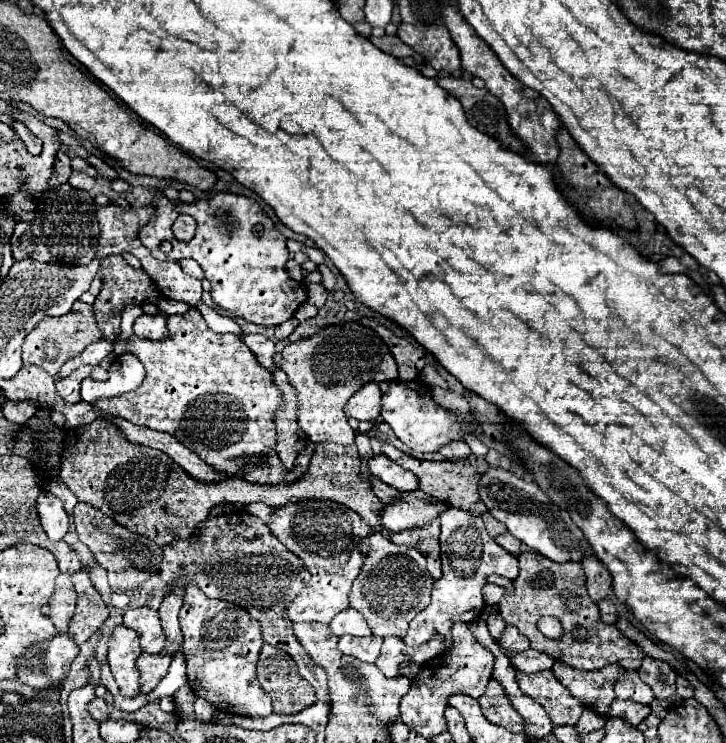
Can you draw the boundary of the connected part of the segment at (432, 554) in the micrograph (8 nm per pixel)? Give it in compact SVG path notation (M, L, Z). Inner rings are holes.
M439 521L423 525L421 529L409 529L401 533L389 533L389 541L395 545L407 545L421 551L427 559L429 573L433 579L441 577L441 559L439 559Z

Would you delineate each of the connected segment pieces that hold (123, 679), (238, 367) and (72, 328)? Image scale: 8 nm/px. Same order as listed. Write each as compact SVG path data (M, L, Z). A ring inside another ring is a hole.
M119 625L113 631L109 641L109 667L123 695L133 697L139 695L139 673L135 669L135 661L141 655L139 637L133 629Z
M189 309L185 315L167 317L167 335L161 341L149 341L131 335L127 339L127 353L133 353L145 365L145 379L135 391L97 399L93 407L99 417L119 417L147 429L171 433L183 445L189 445L207 465L227 473L229 477L233 477L237 469L245 465L245 461L261 459L273 453L273 413L277 411L277 405L281 405L281 391L277 389L277 385L273 385L271 373L259 365L257 357L243 343L243 333L215 333L207 327L203 315L197 309Z
M77 301L67 315L45 317L27 333L25 343L23 343L23 365L31 363L31 365L45 369L49 375L55 375L55 373L59 373L59 369L65 361L69 361L71 357L77 357L85 347L89 347L91 343L95 343L99 339L101 339L101 329L95 323L93 307Z

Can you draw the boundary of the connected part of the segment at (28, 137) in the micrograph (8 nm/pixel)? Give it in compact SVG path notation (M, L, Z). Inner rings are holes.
M11 123L11 129L17 133L17 137L25 143L25 147L27 147L27 151L31 153L31 155L39 155L41 153L41 149L43 149L43 141L39 139L39 137L35 137L23 123Z

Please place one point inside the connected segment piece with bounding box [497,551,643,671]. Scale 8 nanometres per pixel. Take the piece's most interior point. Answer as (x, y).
(542, 587)

